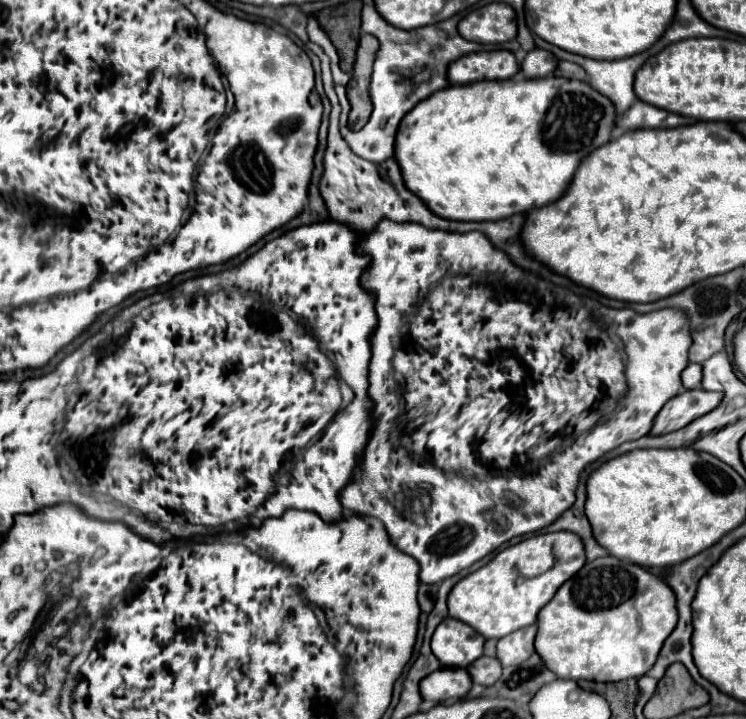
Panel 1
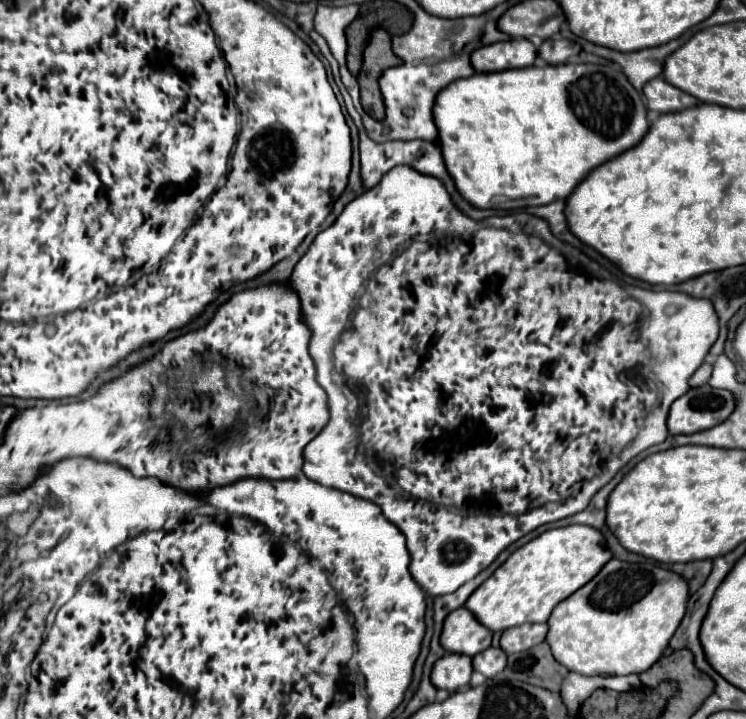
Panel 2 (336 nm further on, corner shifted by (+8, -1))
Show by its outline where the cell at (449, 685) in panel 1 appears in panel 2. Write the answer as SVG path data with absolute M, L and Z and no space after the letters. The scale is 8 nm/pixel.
M451 653L451 655L441 657L435 663L433 673L431 673L431 683L437 689L447 689L447 691L453 693L453 691L469 685L471 673L473 673L471 657Z

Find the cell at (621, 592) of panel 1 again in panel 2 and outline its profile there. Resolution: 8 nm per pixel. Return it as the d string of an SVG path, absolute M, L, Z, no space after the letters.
M611 559L587 585L577 589L553 609L549 617L547 643L551 647L551 653L563 667L581 675L607 677L643 673L667 649L669 639L673 637L685 615L687 599L689 589L687 581L681 575L661 569L653 563L625 563L619 559Z

